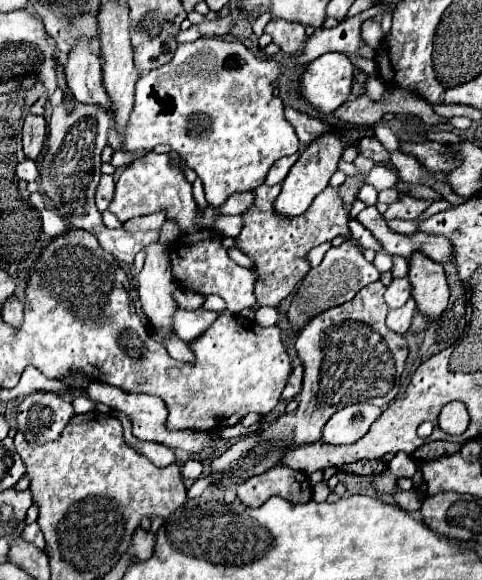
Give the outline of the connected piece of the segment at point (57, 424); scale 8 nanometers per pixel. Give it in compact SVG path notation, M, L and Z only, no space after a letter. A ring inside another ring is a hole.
M33 393L17 407L17 429L31 447L37 447L57 441L71 417L71 403L57 393Z

